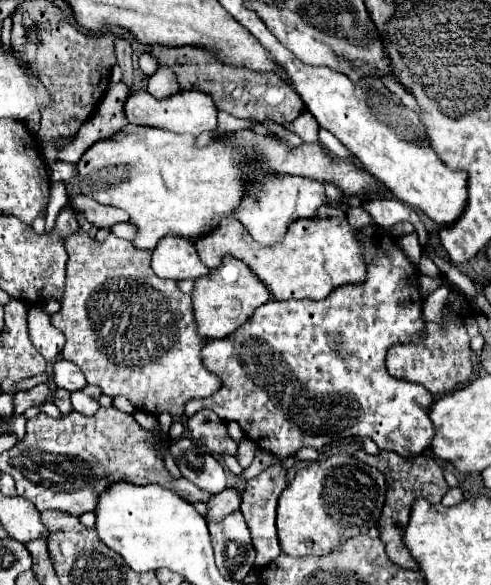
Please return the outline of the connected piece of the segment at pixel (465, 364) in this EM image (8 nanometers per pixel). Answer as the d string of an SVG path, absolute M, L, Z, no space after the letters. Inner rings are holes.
M461 313L445 319L443 323L425 321L425 329L423 329L423 335L419 337L419 341L393 345L387 351L387 369L393 377L421 383L435 397L443 397L443 395L447 395L447 393L451 393L471 381L473 349L471 349L469 341L471 341L471 337L465 329Z

